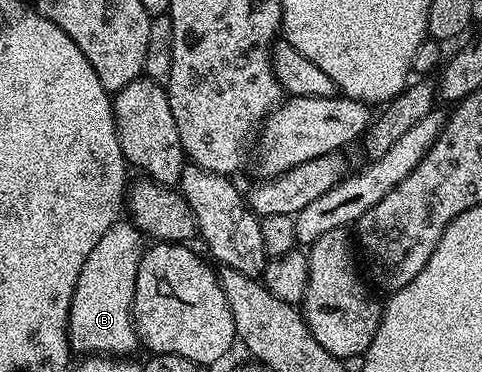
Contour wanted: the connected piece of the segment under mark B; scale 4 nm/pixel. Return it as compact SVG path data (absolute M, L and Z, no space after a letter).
M118 221L99 237L99 242L79 273L75 293L69 310L69 342L74 348L79 347L83 353L93 353L95 349L105 349L107 353L127 353L133 346L138 346L137 332L133 326L133 298L135 297L135 277L139 273L139 261L143 250L143 235L129 221Z

